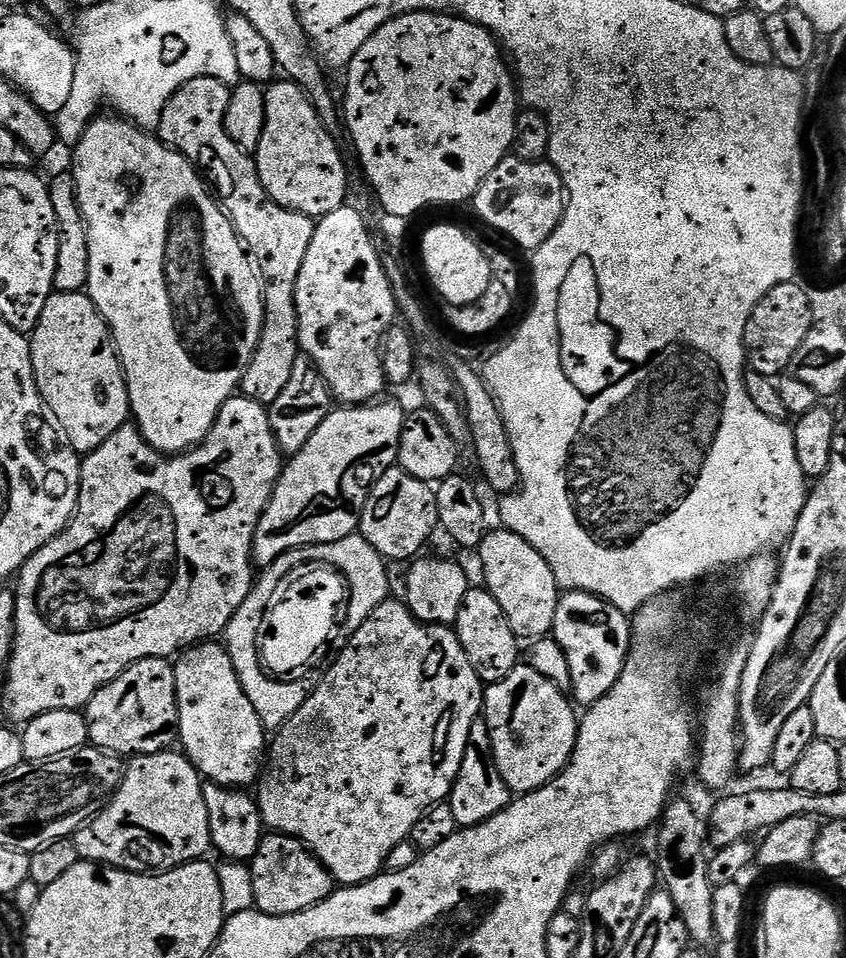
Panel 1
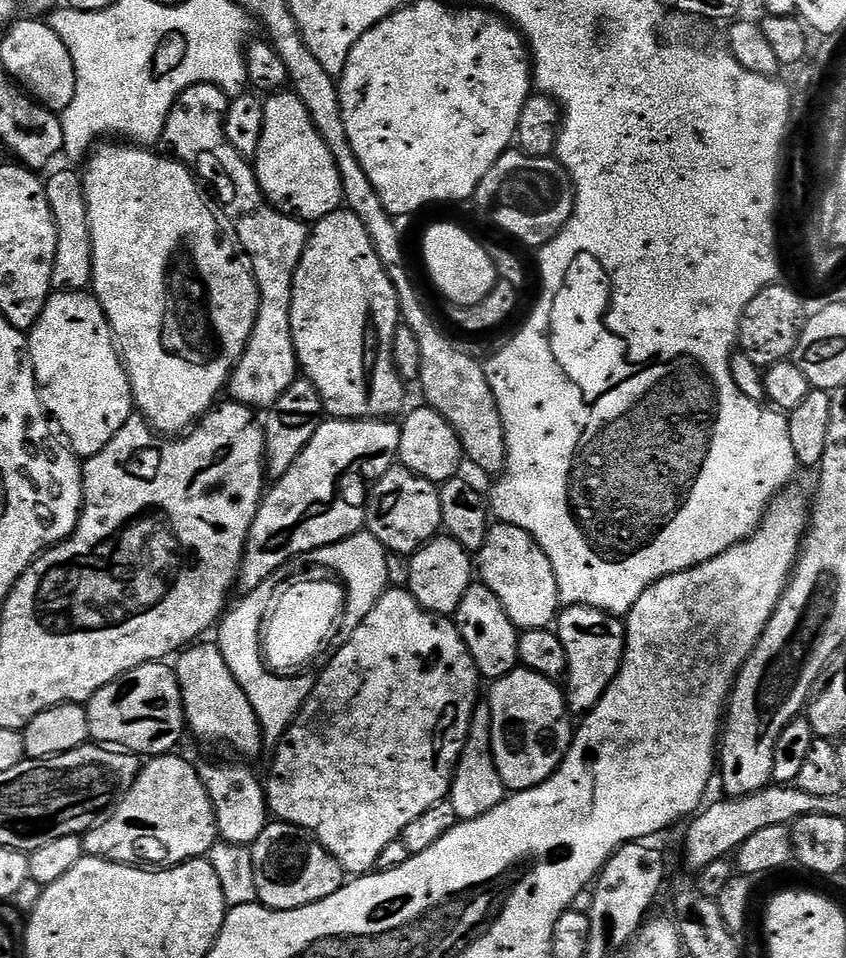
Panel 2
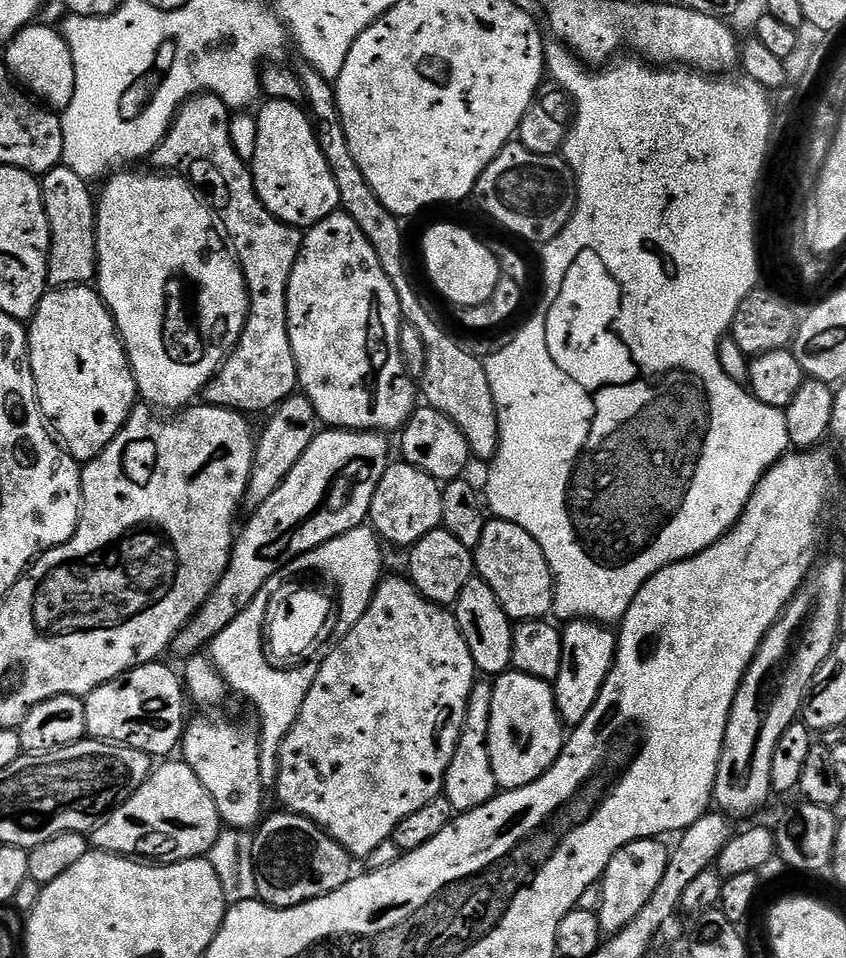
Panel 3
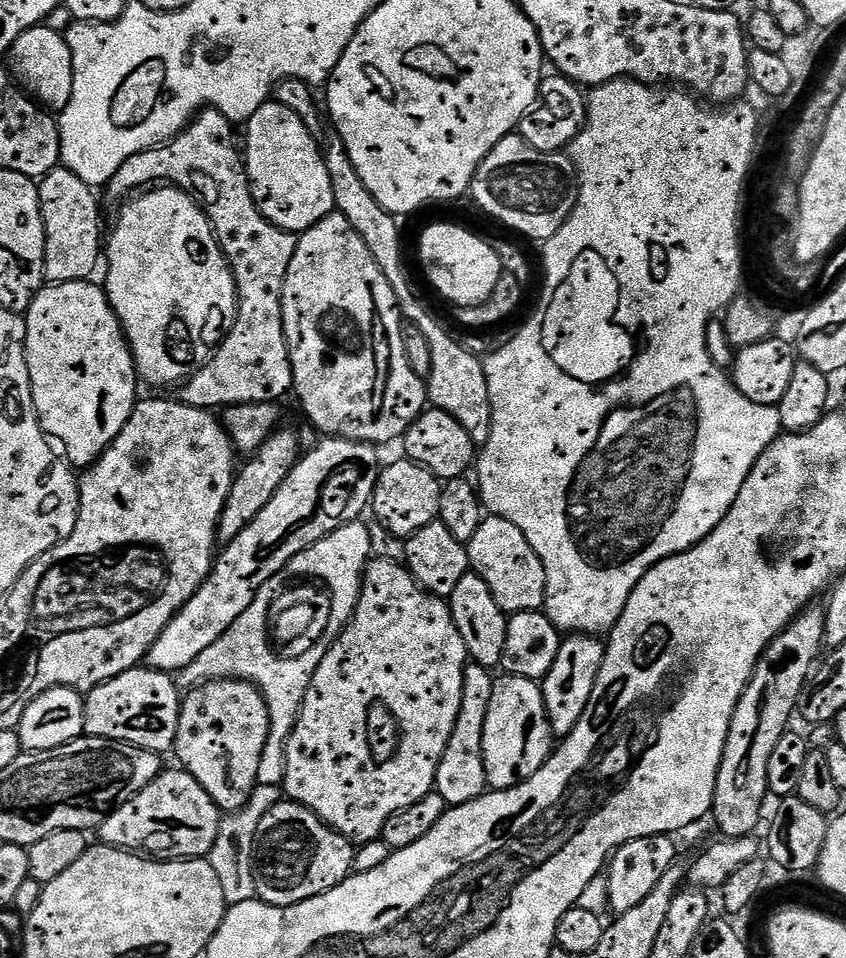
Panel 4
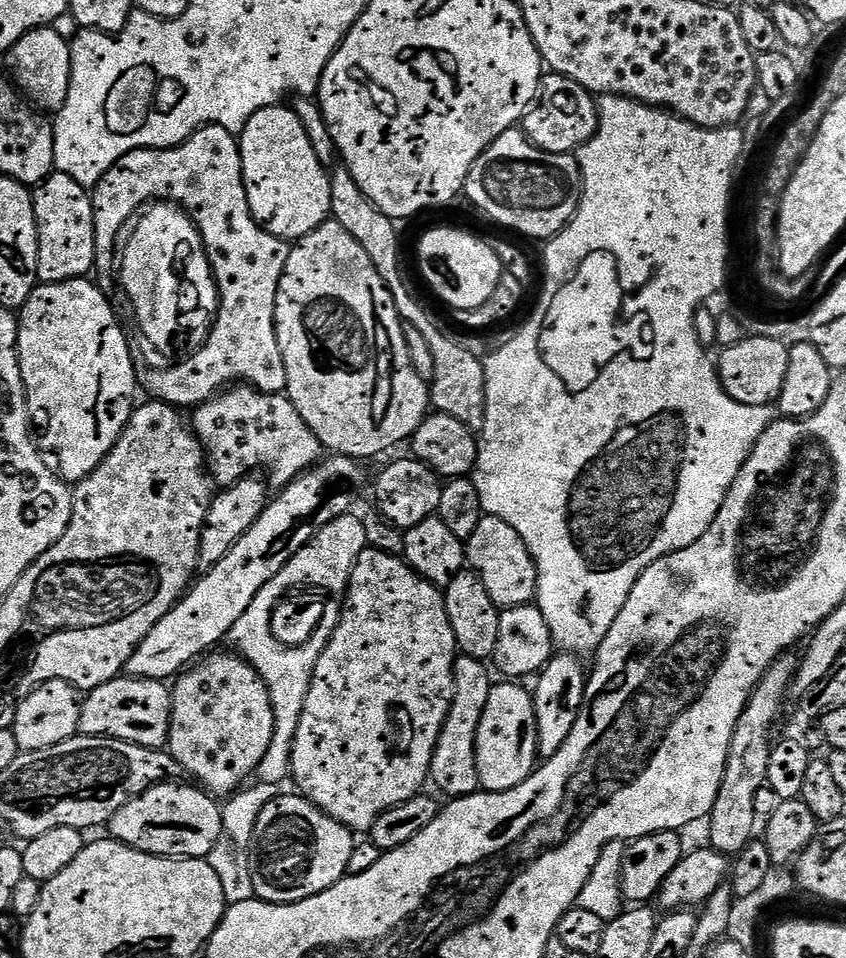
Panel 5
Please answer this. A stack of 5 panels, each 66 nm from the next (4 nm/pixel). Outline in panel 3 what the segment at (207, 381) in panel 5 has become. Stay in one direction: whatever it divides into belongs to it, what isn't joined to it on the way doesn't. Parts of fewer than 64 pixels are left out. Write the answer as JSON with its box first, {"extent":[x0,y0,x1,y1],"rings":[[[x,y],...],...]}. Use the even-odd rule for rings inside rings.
{"extent":[150,94,304,414],"rings":[[[207,94],[191,96],[181,104],[164,141],[152,153],[150,163],[153,169],[164,174],[181,172],[183,179],[203,197],[219,227],[221,224],[228,231],[227,243],[248,287],[248,321],[236,347],[216,371],[216,377],[204,387],[203,403],[245,414],[268,414],[298,388],[294,350],[290,350],[286,298],[304,232],[274,218],[258,198],[245,157],[243,160],[232,149],[228,116],[230,110],[222,98]]]}

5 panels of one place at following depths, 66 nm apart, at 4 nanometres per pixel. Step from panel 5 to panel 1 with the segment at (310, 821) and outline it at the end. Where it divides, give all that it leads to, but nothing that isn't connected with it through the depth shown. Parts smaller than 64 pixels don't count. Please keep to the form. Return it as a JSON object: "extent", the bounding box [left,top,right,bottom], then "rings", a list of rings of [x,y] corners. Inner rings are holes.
{"extent":[250,835,334,916],"rings":[[[265,835],[260,841],[254,858],[250,861],[250,869],[253,878],[255,911],[265,912],[267,916],[289,916],[295,912],[312,908],[316,904],[321,904],[334,891],[332,875],[328,873],[324,863],[312,853],[312,849],[307,844],[294,839],[293,836]]]}

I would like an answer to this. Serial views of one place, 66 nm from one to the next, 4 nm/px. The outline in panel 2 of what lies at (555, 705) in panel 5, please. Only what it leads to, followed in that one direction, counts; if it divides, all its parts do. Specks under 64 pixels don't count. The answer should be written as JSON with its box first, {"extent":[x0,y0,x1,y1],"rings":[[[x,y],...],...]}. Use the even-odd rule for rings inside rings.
{"extent":[554,604,625,713],"rings":[[[569,604],[559,613],[554,631],[560,637],[562,650],[566,650],[566,707],[569,713],[591,712],[618,674],[624,657],[625,627],[625,621],[621,617],[581,604]]]}

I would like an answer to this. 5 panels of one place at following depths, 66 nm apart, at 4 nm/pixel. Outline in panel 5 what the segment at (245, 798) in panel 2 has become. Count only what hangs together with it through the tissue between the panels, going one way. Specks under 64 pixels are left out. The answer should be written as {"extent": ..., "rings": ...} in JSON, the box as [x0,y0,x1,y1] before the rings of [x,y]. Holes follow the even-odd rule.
{"extent":[166,651,274,798],"rings":[[[213,651],[193,663],[171,685],[172,725],[168,731],[166,751],[180,763],[187,775],[189,772],[197,776],[201,780],[197,781],[213,797],[228,798],[244,784],[242,782],[247,776],[251,777],[255,773],[258,762],[262,762],[262,754],[270,750],[270,738],[274,738],[274,706],[270,690],[254,666],[235,651],[220,651]]]}

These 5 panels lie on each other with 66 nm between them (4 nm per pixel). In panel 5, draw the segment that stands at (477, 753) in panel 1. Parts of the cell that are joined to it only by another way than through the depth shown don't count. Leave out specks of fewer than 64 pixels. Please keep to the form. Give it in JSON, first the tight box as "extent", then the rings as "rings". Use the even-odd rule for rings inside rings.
{"extent":[430,654,494,798],"rings":[[[460,654],[457,655],[456,661],[454,662],[454,698],[452,699],[452,705],[450,710],[446,714],[446,722],[442,726],[442,730],[438,734],[438,742],[434,746],[434,754],[432,755],[432,770],[430,773],[431,783],[436,783],[442,791],[445,792],[445,797],[455,798],[458,796],[469,796],[475,792],[481,791],[480,779],[478,778],[478,762],[476,761],[476,743],[478,742],[478,722],[482,722],[482,710],[486,710],[486,701],[490,699],[490,690],[492,689],[494,683],[493,673],[490,671],[488,673],[489,665],[485,661],[479,660],[478,658],[470,658],[469,656]]]}

